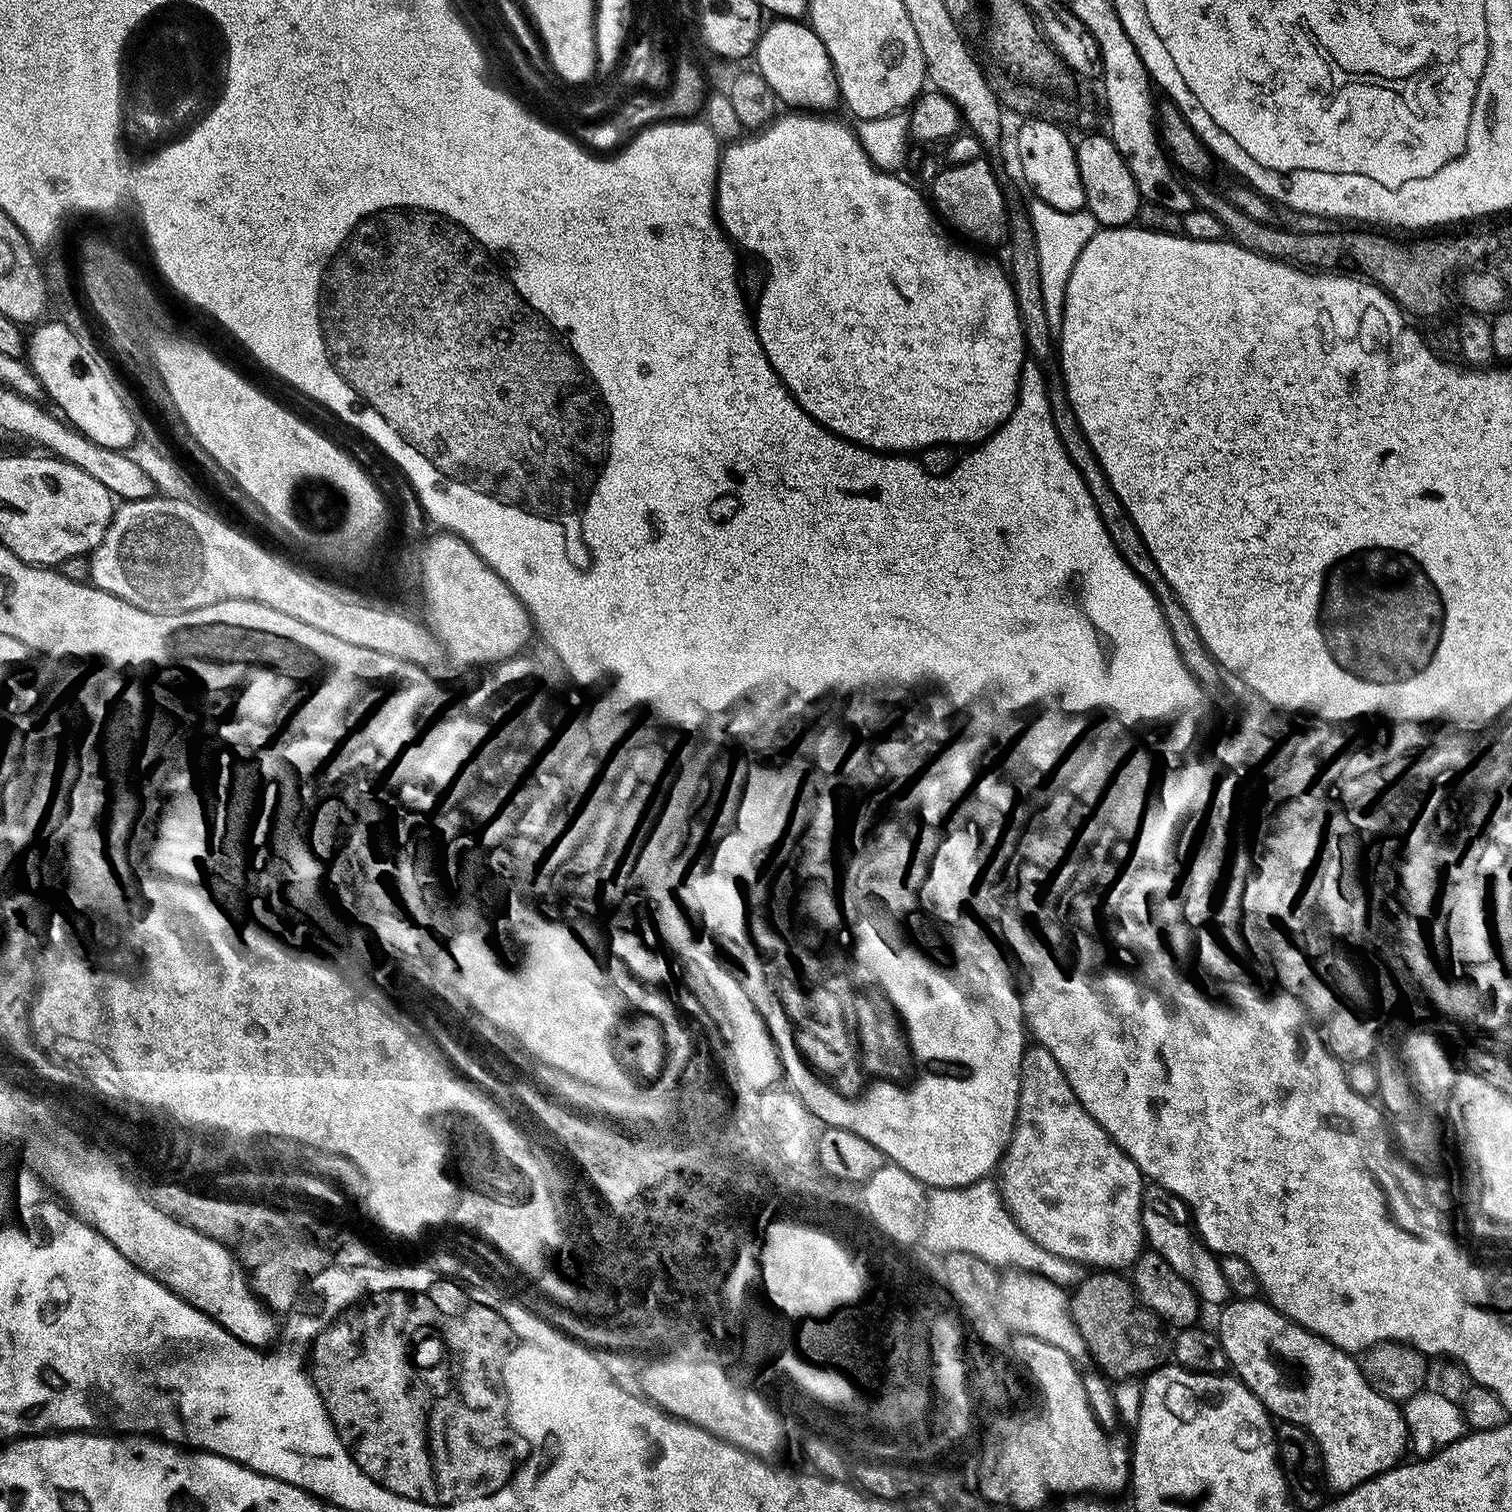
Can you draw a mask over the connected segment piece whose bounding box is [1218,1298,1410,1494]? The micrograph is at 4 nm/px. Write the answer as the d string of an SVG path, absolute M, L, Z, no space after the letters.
M1260 1298L1254 1300L1233 1299L1223 1305L1219 1312L1220 1332L1218 1331L1218 1344L1222 1349L1223 1359L1225 1356L1232 1363L1233 1369L1231 1368L1231 1371L1264 1403L1265 1408L1268 1409L1273 1417L1279 1418L1281 1416L1279 1418L1281 1421L1289 1424L1298 1424L1315 1438L1324 1459L1324 1475L1329 1489L1337 1488L1335 1490L1337 1493L1346 1493L1352 1488L1357 1488L1362 1482L1373 1480L1375 1476L1380 1476L1382 1473L1397 1467L1405 1459L1404 1451L1407 1453L1410 1445L1408 1442L1408 1427L1404 1421L1401 1405L1395 1400L1387 1400L1382 1394L1378 1394L1378 1390L1374 1390L1374 1386L1370 1386L1370 1382L1366 1382L1364 1371L1360 1369L1359 1363L1349 1353L1343 1352L1340 1348L1335 1348L1330 1341L1323 1340L1320 1336L1315 1336L1313 1332L1309 1332L1301 1324L1296 1324L1294 1321L1289 1320L1283 1312L1280 1312Z

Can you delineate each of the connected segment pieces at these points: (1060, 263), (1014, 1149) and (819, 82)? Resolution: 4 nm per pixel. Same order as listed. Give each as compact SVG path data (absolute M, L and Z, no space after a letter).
M1033 199L1032 205L1027 205L1028 215L1031 216L1033 234L1037 244L1038 268L1041 270L1042 299L1046 312L1046 324L1053 333L1059 333L1064 317L1064 299L1066 298L1066 282L1070 282L1070 274L1074 270L1074 262L1082 254L1086 242L1094 238L1098 225L1094 214L1086 210L1078 212L1063 212L1054 210L1046 202Z
M1039 1046L1029 1047L1028 1051L1024 1053L1024 1069L1020 1075L1020 1115L1016 1117L1016 1129L1012 1131L1012 1139L1006 1155L999 1165L999 1172L998 1187L1003 1195L1004 1205L1007 1206L1010 1215L1016 1219L1017 1226L1035 1244L1042 1246L1042 1250L1046 1250L1058 1258L1073 1260L1075 1264L1083 1264L1092 1270L1131 1269L1139 1260L1140 1253L1145 1251L1146 1239L1142 1224L1146 1207L1146 1201L1144 1201L1145 1176L1140 1173L1140 1167L1114 1143L1110 1138L1110 1134L1106 1134L1106 1130L1102 1130L1102 1126L1098 1126L1096 1119L1085 1110L1084 1104L1076 1097L1071 1085L1068 1084L1066 1074L1060 1069L1058 1062L1054 1060L1048 1051Z
M776 18L773 24L763 29L760 33L760 41L756 44L754 53L755 67L760 76L766 78L768 85L774 90L774 94L788 106L795 106L800 110L832 110L840 100L840 87L836 84L836 71L832 69L830 54L826 54L826 46L818 38L818 34L807 23L800 20L785 20Z

